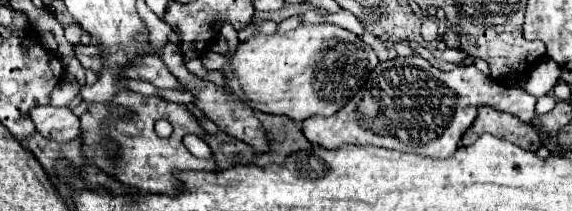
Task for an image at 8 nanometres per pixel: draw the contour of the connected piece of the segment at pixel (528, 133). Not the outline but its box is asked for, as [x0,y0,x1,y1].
[461,106,541,152]

